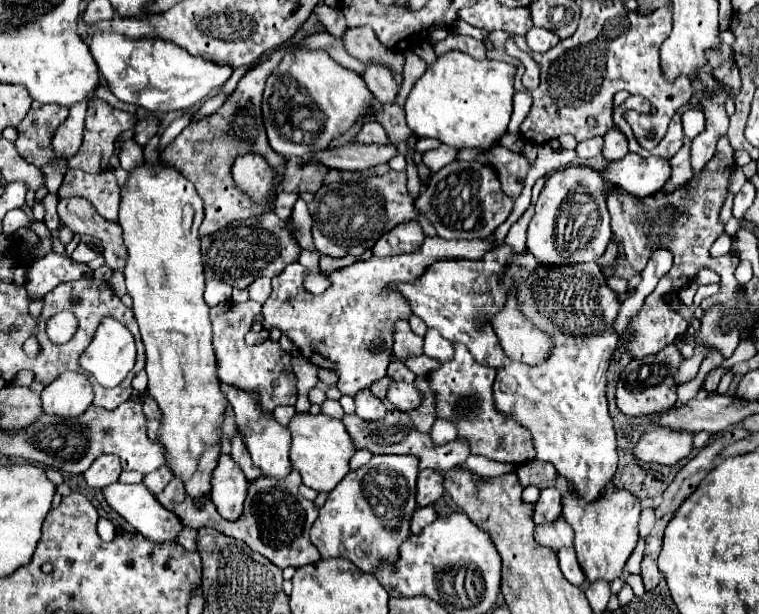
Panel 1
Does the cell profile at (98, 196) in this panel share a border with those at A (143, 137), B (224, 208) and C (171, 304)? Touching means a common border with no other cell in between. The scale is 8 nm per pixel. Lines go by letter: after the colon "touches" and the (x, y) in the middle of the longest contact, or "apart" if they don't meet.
A: apart
B: apart
C: touches (119, 205)

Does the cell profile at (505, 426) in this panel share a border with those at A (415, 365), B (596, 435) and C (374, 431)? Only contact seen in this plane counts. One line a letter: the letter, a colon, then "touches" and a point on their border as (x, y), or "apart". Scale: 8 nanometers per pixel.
A: touches (435, 369)
B: touches (492, 396)
C: touches (468, 441)

